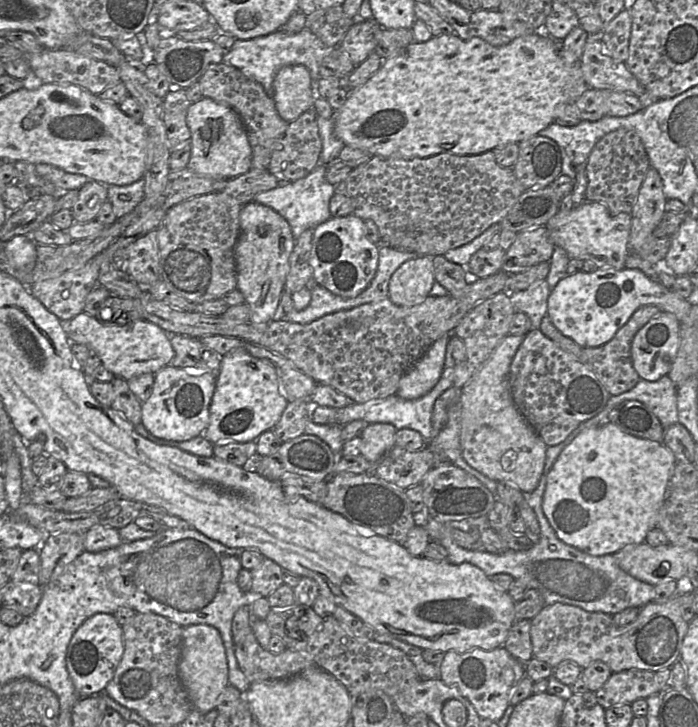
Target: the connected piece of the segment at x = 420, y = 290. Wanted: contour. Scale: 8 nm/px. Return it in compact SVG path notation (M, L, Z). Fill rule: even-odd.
M432 257L409 259L392 274L388 285L389 299L397 306L418 305L430 295L435 281Z

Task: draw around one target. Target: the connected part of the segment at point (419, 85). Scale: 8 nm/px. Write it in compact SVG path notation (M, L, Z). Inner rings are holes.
M532 33L514 39L511 43L494 47L481 38L474 37L462 40L455 34L433 36L430 40L409 45L402 54L383 60L379 70L362 86L349 91L345 104L334 112L335 134L345 145L361 148L372 156L384 158L426 158L440 153L453 155L478 155L507 144L517 143L537 135L549 124L554 123L554 111L560 104L574 104L589 87L587 86L580 66L567 66L559 55L559 42L549 36Z

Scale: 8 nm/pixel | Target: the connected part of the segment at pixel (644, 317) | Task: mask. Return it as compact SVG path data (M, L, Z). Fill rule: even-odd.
M653 305L641 306L609 342L597 348L582 348L577 345L573 340L564 336L555 328L547 314L543 317L538 330L562 351L572 354L589 369L600 380L610 396L616 396L631 390L640 380L631 360L631 342L635 334L661 312L659 308Z

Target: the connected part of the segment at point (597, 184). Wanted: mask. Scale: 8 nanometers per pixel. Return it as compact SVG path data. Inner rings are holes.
M620 128L606 134L595 144L587 160L585 200L604 205L611 214L631 215L649 167L648 155L635 131Z

